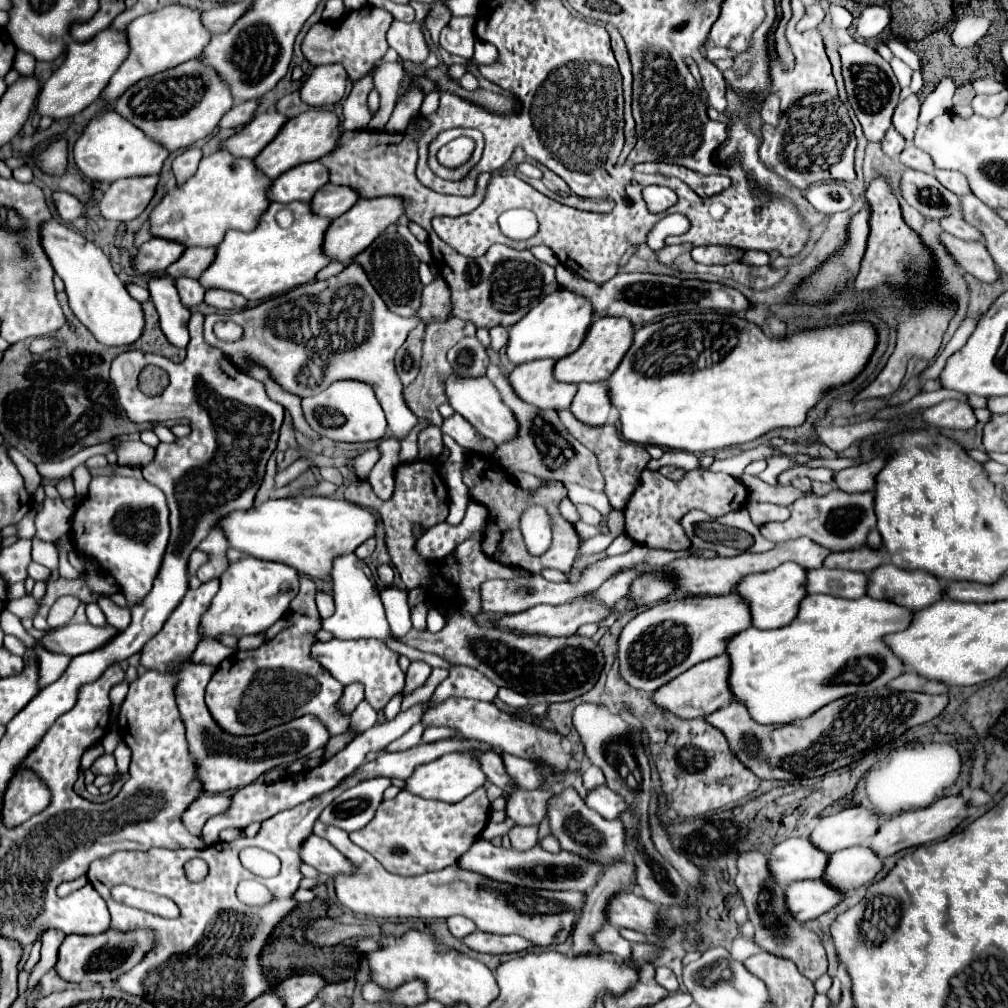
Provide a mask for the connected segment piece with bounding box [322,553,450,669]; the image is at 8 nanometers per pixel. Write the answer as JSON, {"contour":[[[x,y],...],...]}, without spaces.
{"contour":[[[354,553],[350,555],[342,555],[334,559],[334,567],[332,567],[332,581],[334,581],[334,601],[336,601],[336,611],[334,615],[330,615],[328,619],[322,619],[322,629],[330,631],[334,637],[338,639],[378,639],[385,643],[391,650],[405,655],[410,661],[426,661],[430,667],[444,667],[450,669],[450,665],[440,659],[438,655],[432,653],[424,653],[415,648],[407,646],[404,643],[396,641],[392,637],[392,631],[388,627],[388,621],[384,615],[384,607],[382,607],[382,599],[380,599],[380,589],[374,583],[376,575],[374,571],[360,561]]]}

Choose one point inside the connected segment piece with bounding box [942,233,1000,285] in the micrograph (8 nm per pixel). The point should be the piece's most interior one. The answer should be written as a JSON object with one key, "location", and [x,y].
{"location":[974,258]}

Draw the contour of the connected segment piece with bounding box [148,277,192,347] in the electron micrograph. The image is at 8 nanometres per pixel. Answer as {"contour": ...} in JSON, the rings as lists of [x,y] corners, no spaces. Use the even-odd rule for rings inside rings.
{"contour":[[[154,277],[148,283],[152,303],[156,305],[156,311],[160,315],[160,325],[168,341],[176,347],[186,347],[190,337],[188,337],[188,321],[190,321],[190,311],[180,303],[178,291],[172,283],[170,277]]]}

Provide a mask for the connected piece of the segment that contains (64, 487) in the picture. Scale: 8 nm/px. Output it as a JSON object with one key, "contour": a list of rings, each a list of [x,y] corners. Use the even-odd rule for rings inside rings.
{"contour":[[[72,475],[60,477],[56,481],[56,489],[58,489],[60,497],[74,497],[74,479],[72,479]]]}

